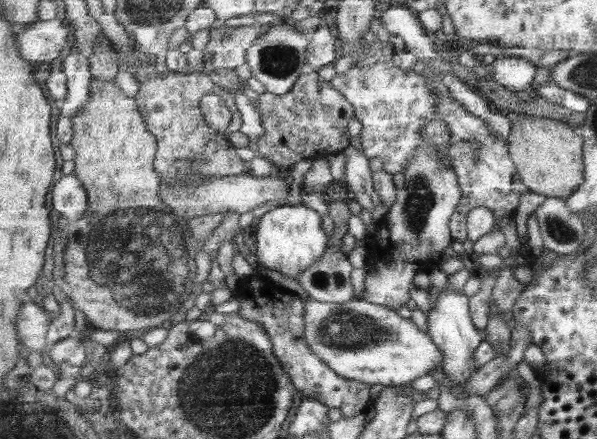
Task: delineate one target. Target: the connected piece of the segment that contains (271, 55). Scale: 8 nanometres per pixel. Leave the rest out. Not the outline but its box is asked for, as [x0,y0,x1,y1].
[246,24,311,95]

